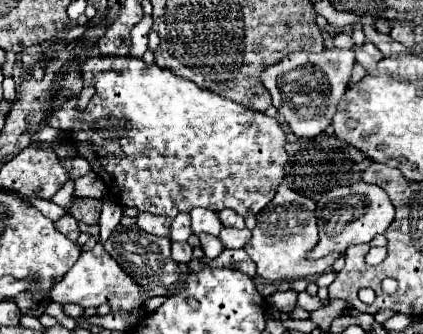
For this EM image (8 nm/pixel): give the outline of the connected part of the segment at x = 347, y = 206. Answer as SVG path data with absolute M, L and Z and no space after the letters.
M357 182L353 186L343 186L343 188L333 188L325 192L319 202L317 202L317 222L319 222L319 242L307 258L319 260L325 258L333 252L345 252L349 246L355 244L369 244L377 234L383 234L391 220L395 216L395 208L389 202L389 196L383 188Z

